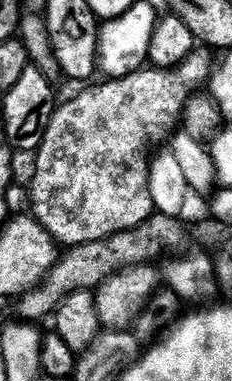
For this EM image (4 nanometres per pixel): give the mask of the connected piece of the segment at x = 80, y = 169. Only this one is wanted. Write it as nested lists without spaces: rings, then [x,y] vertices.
[[[197,47],[175,69],[143,67],[125,77],[105,80],[105,85],[93,84],[88,87],[93,89],[78,94],[65,105],[63,102],[53,112],[40,148],[34,153],[36,174],[32,177],[31,212],[57,243],[64,247],[89,245],[138,227],[147,217],[152,216],[154,208],[148,186],[148,149],[159,150],[164,145],[163,141],[167,142],[177,132],[176,124],[188,100],[212,80],[212,57],[213,50]]]

